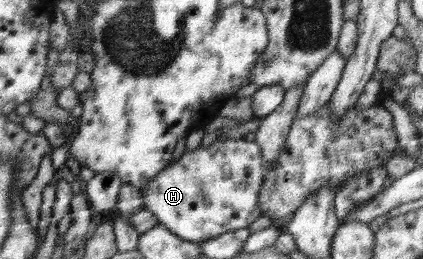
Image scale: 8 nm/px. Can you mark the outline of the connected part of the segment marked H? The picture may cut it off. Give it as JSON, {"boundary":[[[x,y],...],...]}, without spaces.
{"boundary":[[[218,138],[212,144],[200,145],[194,150],[184,151],[181,157],[174,159],[172,165],[156,174],[142,188],[144,209],[156,216],[158,223],[190,242],[199,243],[204,239],[216,237],[226,231],[244,229],[256,218],[260,218],[258,210],[259,194],[263,188],[264,174],[263,151],[255,141],[241,139]]]}

